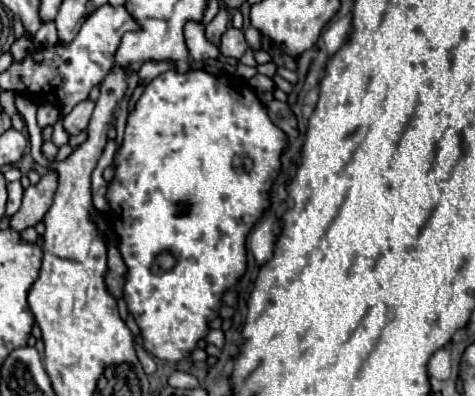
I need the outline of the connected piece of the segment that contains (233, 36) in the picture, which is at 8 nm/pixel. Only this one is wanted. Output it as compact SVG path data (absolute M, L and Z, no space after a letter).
M228 28L222 36L220 52L222 56L232 56L232 58L242 58L242 54L248 50L248 44L244 40L244 32L238 28Z

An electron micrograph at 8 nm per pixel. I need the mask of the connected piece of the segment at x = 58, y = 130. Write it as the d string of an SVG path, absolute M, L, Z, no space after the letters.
M62 114L58 116L56 124L54 124L54 132L52 132L52 142L56 146L62 146L62 144L68 144L68 132L64 132L64 126L62 126Z

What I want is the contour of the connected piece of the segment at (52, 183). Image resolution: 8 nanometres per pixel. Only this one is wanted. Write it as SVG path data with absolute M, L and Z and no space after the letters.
M48 172L46 176L42 176L42 180L38 182L38 186L30 186L24 190L22 206L16 212L16 216L10 218L10 228L16 232L22 232L30 226L36 226L38 222L42 222L44 214L48 212L54 192L56 192L56 172Z

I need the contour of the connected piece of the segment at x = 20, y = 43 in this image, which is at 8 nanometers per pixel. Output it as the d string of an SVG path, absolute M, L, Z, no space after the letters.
M22 36L20 40L16 40L14 44L12 44L12 56L14 56L14 62L20 62L20 60L24 60L26 56L28 56L28 52L32 50L32 40L28 38L28 36Z

